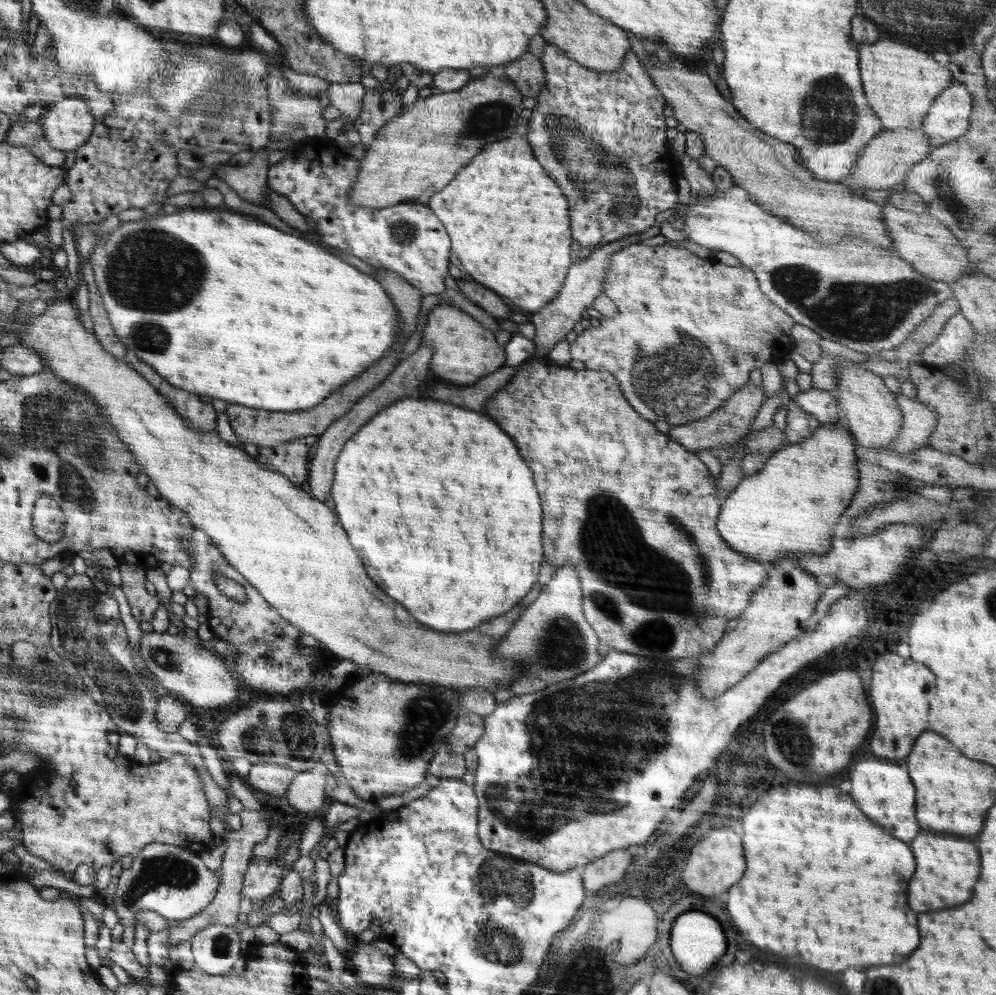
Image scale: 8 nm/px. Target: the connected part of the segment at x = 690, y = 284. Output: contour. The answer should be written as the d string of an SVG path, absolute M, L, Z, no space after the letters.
M640 242L624 246L624 249L612 253L612 259L608 263L605 281L602 283L603 294L614 301L618 307L618 312L614 316L603 316L600 319L599 327L592 327L577 336L577 339L570 344L570 354L573 360L579 360L584 363L586 369L607 370L616 377L621 391L630 403L630 406L640 416L646 420L654 422L666 422L670 427L683 425L712 413L723 401L728 400L741 386L750 379L750 372L754 369L760 369L766 362L777 362L789 358L793 350L793 339L791 337L791 328L795 320L779 306L776 306L768 299L758 286L758 279L753 270L744 266L726 266L713 259L699 258L684 248L675 247L675 244L662 242Z

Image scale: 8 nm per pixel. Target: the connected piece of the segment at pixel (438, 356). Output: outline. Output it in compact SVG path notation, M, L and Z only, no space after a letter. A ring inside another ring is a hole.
M440 304L427 312L422 344L431 346L434 354L430 360L430 370L444 380L454 380L461 385L474 384L478 379L503 368L506 362L505 347L496 342L495 333L456 306Z

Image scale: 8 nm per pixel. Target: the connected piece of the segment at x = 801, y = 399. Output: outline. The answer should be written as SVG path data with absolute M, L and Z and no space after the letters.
M811 388L793 394L792 399L804 412L813 414L817 418L814 425L838 426L838 424L841 424L838 420L840 414L834 397L831 391Z

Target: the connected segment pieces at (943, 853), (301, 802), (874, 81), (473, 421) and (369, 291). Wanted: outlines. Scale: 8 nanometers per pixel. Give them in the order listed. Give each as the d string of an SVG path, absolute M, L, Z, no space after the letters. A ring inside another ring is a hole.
M920 832L910 842L910 848L916 856L916 872L910 880L910 890L908 890L908 902L914 912L960 906L972 896L972 888L980 874L980 856L972 842Z
M316 766L296 774L285 794L289 804L302 812L317 812L326 806L324 800L327 780L324 773L323 767Z
M892 40L860 46L859 62L865 97L884 130L920 129L932 101L954 82L950 69L938 65L931 54Z
M404 400L388 410L380 412L374 418L374 424L368 422L364 428L360 428L352 438L347 440L339 452L335 462L335 475L331 486L331 496L334 499L334 508L340 518L340 524L344 526L350 544L354 546L356 554L360 556L368 576L378 584L378 588L400 602L416 620L422 624L444 630L444 632L462 632L478 626L482 620L496 618L508 610L514 608L514 604L524 598L532 586L536 584L538 570L542 564L542 508L540 498L536 492L536 484L532 478L530 468L520 458L518 447L512 437L502 432L494 422L482 418L478 412L464 410L452 404L440 404L436 400ZM404 456L414 458L414 464L406 464Z
M186 208L178 213L154 217L151 220L143 218L136 222L123 222L110 232L110 238L102 246L95 246L91 250L88 262L95 272L98 291L105 300L113 329L121 342L124 342L130 350L136 351L142 362L150 365L156 374L172 386L177 386L186 392L208 394L212 398L220 396L220 400L226 400L227 403L232 403L234 400L236 404L250 408L279 412L315 407L329 397L336 388L340 388L342 380L348 382L356 378L360 372L372 366L372 362L382 358L392 346L394 338L398 336L399 314L396 316L397 310L390 301L390 296L386 296L382 286L378 286L378 282L372 276L358 272L354 266L344 264L330 252L302 238L284 234L268 224L246 222L239 213Z

